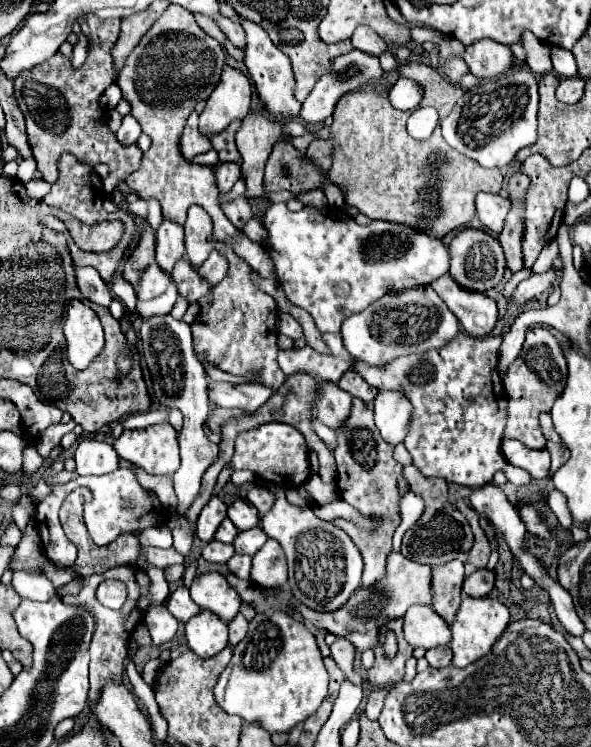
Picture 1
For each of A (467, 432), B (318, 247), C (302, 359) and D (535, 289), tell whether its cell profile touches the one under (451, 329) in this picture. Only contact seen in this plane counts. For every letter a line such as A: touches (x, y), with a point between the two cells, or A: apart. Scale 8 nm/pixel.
A: touches (405, 355)
B: touches (378, 299)
C: touches (344, 347)
D: apart

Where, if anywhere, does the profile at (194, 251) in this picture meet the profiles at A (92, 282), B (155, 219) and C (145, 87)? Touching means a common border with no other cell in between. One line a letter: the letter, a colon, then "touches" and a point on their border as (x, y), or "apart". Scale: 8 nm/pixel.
A: apart
B: apart
C: touches (206, 213)

